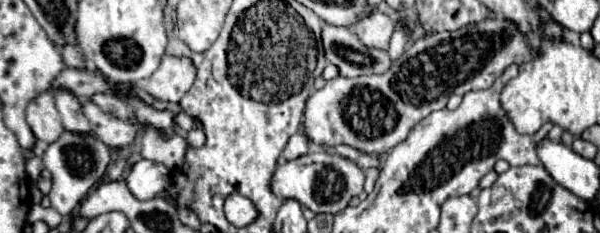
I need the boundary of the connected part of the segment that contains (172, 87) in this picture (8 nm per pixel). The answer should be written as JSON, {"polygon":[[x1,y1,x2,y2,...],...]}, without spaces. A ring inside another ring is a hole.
{"polygon":[[163,57,159,69,147,77,137,81,137,85,155,99,161,101,179,101,193,85,197,77,197,69,189,57]]}

